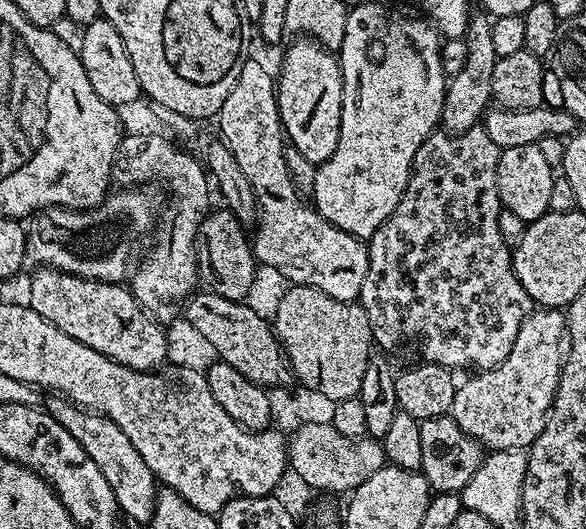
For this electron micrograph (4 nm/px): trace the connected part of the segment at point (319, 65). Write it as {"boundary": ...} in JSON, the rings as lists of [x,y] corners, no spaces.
{"boundary":[[[301,37],[297,39],[297,43],[283,55],[283,68],[277,71],[277,98],[279,101],[279,120],[283,122],[283,129],[286,138],[289,140],[290,146],[297,149],[297,153],[301,153],[308,161],[313,161],[316,165],[329,161],[329,157],[333,157],[333,153],[337,149],[337,141],[341,137],[341,109],[343,108],[343,70],[339,67],[339,60],[328,48],[317,42],[316,39],[310,37]]]}

